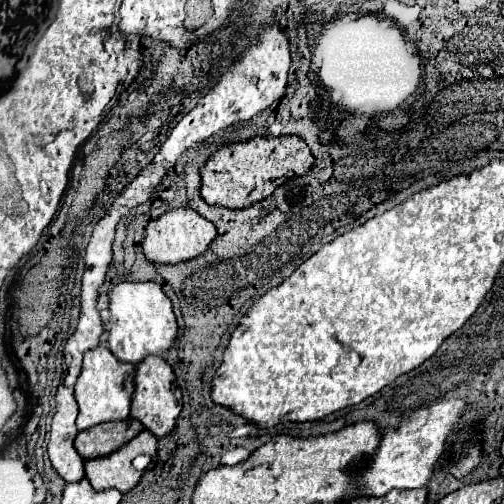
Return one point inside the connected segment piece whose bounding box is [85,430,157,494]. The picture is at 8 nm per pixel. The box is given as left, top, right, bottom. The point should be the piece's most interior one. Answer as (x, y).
(115, 471)

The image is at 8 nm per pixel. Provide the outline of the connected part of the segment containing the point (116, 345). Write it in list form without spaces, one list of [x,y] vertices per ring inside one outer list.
[[[121,282],[111,292],[109,350],[121,362],[139,364],[145,356],[165,356],[177,340],[177,320],[171,300],[155,282]]]

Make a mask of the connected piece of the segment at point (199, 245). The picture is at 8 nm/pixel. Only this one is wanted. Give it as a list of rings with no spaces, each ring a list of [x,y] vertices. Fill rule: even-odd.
[[[177,208],[149,222],[147,234],[143,240],[143,252],[145,252],[145,258],[151,260],[153,264],[181,264],[185,260],[193,260],[201,256],[201,252],[205,252],[209,244],[215,240],[215,236],[217,236],[217,230],[209,220],[199,216],[191,208]]]

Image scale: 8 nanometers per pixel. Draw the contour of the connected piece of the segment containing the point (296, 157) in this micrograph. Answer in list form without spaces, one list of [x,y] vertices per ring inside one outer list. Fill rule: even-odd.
[[[279,136],[279,138],[253,138],[249,142],[237,142],[231,146],[221,148],[219,152],[215,152],[209,162],[205,164],[205,168],[201,170],[201,196],[205,198],[207,204],[219,204],[225,208],[249,208],[249,204],[257,204],[261,200],[265,200],[265,196],[271,196],[279,184],[285,184],[285,180],[289,180],[291,176],[305,176],[309,174],[311,166],[313,166],[315,158],[309,150],[309,146],[299,138],[299,136]]]

